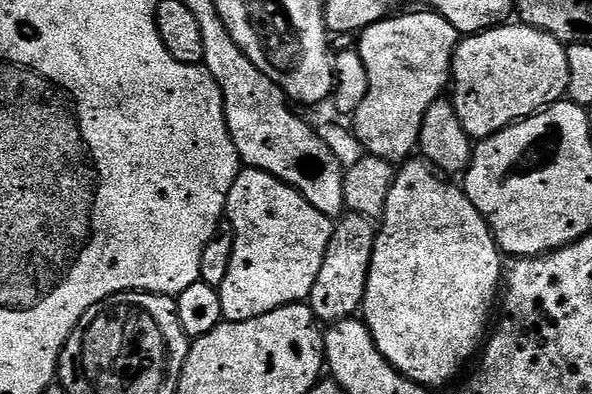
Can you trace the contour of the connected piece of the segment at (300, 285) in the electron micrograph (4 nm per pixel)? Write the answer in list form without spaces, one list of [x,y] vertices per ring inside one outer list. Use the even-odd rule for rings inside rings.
[[[245,167],[228,195],[226,213],[235,236],[234,258],[220,287],[222,314],[228,322],[246,322],[287,304],[307,301],[330,246],[333,221],[314,210],[298,191],[257,168]]]

